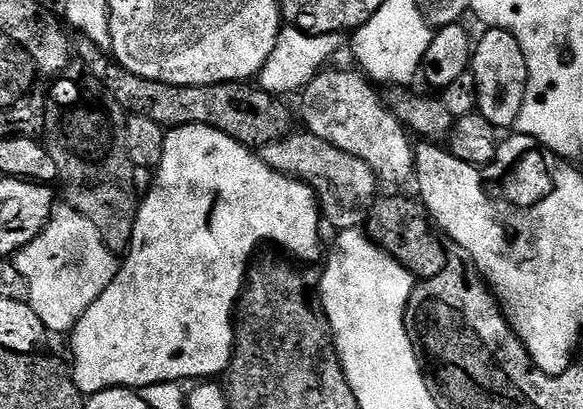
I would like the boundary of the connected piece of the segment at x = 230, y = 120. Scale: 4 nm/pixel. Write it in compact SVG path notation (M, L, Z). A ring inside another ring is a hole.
M81 39L80 45L75 45L74 52L80 55L79 63L86 69L88 75L94 77L108 95L116 101L116 104L124 109L128 116L141 116L150 118L150 122L158 122L165 130L181 128L182 126L206 126L234 138L247 148L259 150L265 148L270 142L278 142L286 138L293 131L292 112L287 108L281 97L274 96L270 92L262 91L259 86L253 86L248 82L233 82L230 84L207 84L206 86L174 86L166 82L158 82L150 78L142 78L138 74L130 74L120 64L113 62L105 49L91 44L89 40Z

